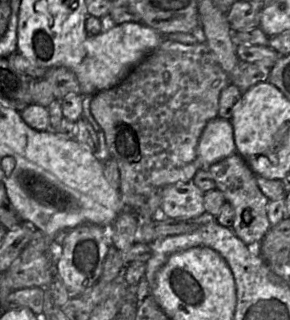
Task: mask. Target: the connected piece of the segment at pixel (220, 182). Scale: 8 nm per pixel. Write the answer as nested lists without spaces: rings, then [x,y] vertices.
[[[238,152],[210,165],[208,170],[215,180],[215,189],[223,193],[226,201],[229,202],[235,210],[232,225],[232,230],[235,235],[248,246],[258,246],[271,228],[271,225],[267,214],[267,205],[270,200],[259,188],[256,174]]]

